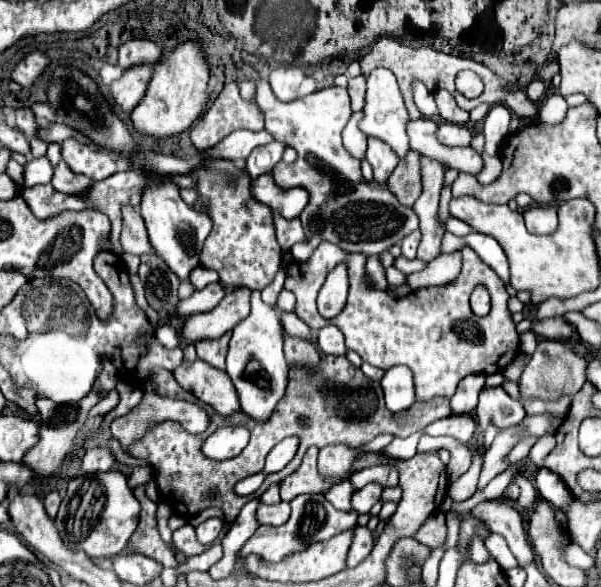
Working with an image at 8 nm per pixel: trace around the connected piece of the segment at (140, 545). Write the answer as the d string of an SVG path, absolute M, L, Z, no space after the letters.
M144 485L134 487L134 495L142 503L142 513L140 513L140 525L134 533L134 537L130 539L130 547L154 561L160 561L164 567L176 567L178 563L174 559L174 553L160 539L160 535L156 531L156 503L152 499L148 499Z

